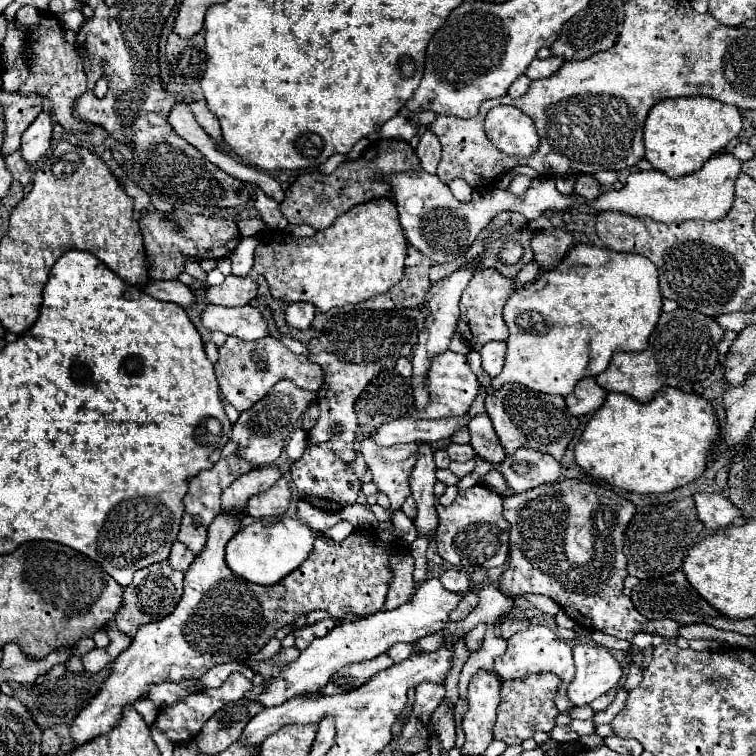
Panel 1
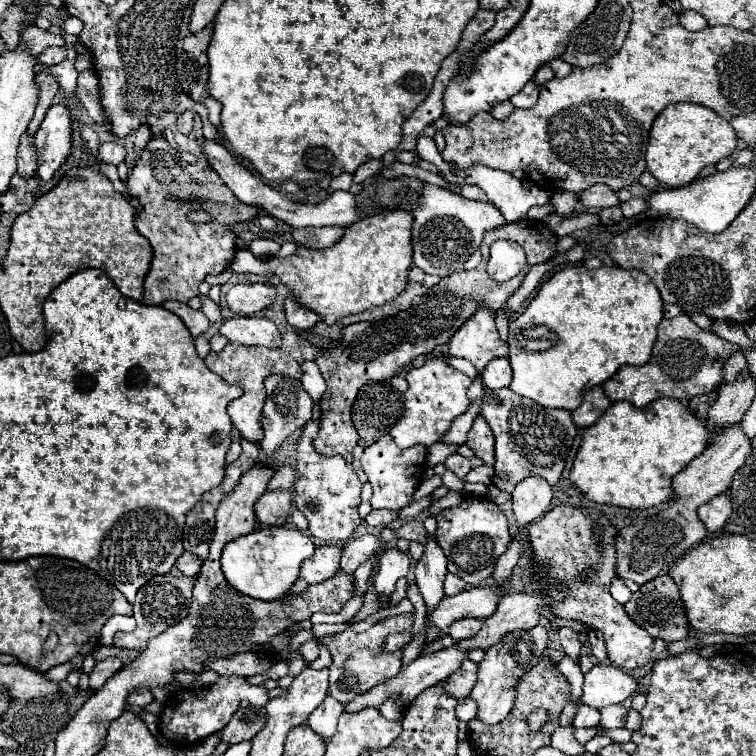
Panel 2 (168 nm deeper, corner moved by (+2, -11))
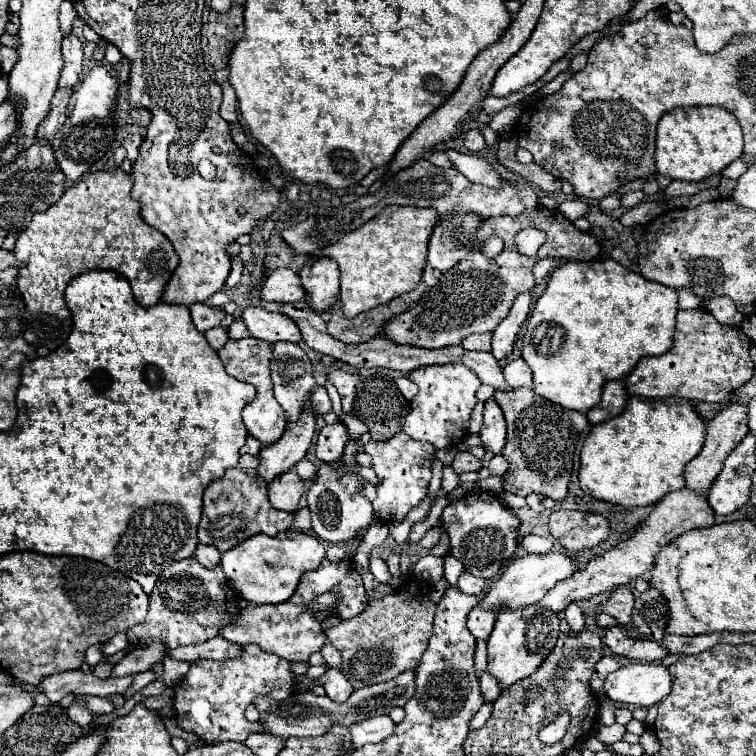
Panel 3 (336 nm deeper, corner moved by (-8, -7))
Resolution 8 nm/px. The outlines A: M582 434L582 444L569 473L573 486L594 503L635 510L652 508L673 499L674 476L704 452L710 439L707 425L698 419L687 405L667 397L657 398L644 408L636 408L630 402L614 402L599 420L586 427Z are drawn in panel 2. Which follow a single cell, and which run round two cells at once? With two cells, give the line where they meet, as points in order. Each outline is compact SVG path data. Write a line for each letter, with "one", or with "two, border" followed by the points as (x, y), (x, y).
A: one

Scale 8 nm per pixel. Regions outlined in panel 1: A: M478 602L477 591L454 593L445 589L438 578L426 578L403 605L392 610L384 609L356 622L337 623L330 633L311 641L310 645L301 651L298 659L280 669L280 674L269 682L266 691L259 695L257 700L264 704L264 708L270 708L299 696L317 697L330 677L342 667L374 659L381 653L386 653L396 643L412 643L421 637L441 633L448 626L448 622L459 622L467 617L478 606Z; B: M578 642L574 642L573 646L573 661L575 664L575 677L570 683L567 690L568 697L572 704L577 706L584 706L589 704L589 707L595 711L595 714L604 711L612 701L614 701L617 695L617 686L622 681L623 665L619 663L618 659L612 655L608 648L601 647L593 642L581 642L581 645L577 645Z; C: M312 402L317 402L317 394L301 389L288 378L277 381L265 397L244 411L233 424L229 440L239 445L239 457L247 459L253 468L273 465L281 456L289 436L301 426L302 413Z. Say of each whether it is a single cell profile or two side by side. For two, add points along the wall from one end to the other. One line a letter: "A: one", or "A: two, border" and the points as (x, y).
A: two, border (466, 592), (449, 613), (448, 618), (450, 621)
B: two, border (615, 688), (611, 688), (588, 703)
C: one

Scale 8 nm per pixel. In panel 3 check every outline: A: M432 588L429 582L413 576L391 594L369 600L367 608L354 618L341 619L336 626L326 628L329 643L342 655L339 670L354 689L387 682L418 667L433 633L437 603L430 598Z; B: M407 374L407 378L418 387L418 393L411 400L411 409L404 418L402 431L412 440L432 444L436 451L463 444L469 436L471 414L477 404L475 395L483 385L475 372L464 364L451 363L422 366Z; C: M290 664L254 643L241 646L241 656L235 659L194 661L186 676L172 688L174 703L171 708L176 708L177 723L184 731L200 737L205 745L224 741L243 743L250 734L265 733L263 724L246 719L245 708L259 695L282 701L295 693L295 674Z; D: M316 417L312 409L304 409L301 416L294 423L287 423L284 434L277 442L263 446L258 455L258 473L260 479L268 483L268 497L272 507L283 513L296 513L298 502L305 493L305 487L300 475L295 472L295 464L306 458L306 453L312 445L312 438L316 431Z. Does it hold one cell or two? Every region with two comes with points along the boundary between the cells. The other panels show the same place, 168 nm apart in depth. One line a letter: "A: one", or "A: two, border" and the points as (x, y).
A: one
B: one
C: one
D: two, border (294, 467), (282, 471), (268, 483)

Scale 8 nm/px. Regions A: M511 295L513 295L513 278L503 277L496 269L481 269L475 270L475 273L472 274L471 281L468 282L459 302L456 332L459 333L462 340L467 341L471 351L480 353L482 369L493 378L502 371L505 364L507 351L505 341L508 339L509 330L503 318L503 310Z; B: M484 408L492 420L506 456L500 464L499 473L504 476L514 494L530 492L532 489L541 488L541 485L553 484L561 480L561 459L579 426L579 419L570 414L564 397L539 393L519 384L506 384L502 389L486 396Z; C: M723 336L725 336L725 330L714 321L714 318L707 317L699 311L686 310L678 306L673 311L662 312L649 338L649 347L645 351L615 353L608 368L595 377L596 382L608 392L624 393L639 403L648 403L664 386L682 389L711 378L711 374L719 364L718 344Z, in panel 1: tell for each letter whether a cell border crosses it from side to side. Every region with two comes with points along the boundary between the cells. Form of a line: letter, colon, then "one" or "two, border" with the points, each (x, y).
A: two, border (504, 342), (492, 340), (478, 351)
B: two, border (506, 457), (517, 448), (526, 447), (550, 454), (560, 462)
C: one

